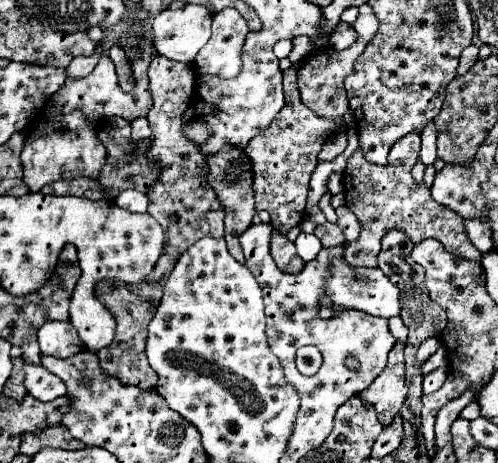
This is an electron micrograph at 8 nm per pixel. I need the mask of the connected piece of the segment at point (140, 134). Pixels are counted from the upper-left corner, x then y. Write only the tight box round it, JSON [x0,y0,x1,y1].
[131,118,151,140]

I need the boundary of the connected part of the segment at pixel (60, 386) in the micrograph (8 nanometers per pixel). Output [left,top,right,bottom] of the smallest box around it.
[23,360,67,400]

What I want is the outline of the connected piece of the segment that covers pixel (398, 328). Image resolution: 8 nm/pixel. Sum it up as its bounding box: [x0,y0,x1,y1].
[389,316,407,342]

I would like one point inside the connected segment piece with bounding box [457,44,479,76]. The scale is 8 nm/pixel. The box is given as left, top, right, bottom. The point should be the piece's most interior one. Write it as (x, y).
(469, 57)

